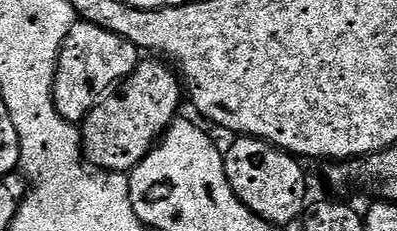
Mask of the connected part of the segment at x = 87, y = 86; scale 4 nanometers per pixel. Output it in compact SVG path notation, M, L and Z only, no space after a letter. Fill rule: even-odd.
M79 20L72 31L68 31L62 50L58 53L58 70L54 76L56 111L60 111L60 115L68 122L85 121L99 101L125 81L139 60L140 51L128 39L112 31L104 31L104 27Z

